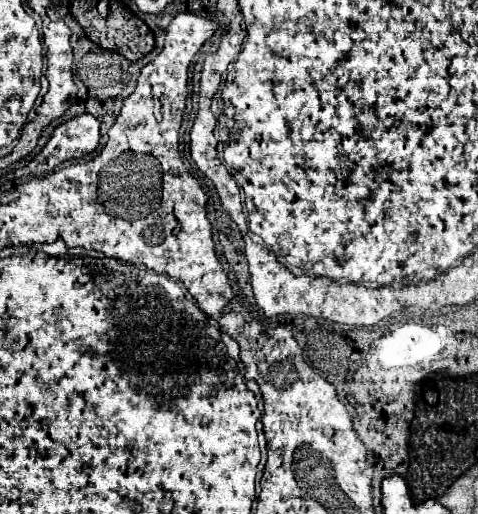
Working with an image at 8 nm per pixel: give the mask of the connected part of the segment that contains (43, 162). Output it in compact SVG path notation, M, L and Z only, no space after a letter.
M83 113L55 127L51 139L39 155L29 163L33 175L45 175L65 161L73 161L93 153L99 145L99 121Z

